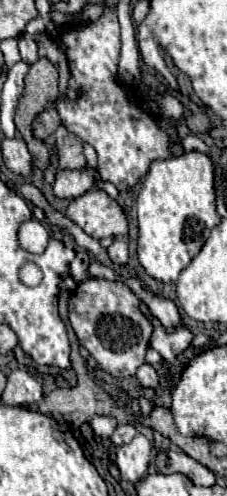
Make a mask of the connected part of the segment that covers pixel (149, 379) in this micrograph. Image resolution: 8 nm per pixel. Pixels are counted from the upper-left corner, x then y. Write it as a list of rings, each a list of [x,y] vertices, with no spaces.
[[[143,363],[143,365],[137,369],[135,379],[139,381],[139,387],[141,387],[141,389],[157,387],[157,385],[159,385],[159,375],[157,375],[157,371],[155,371],[149,363]]]

